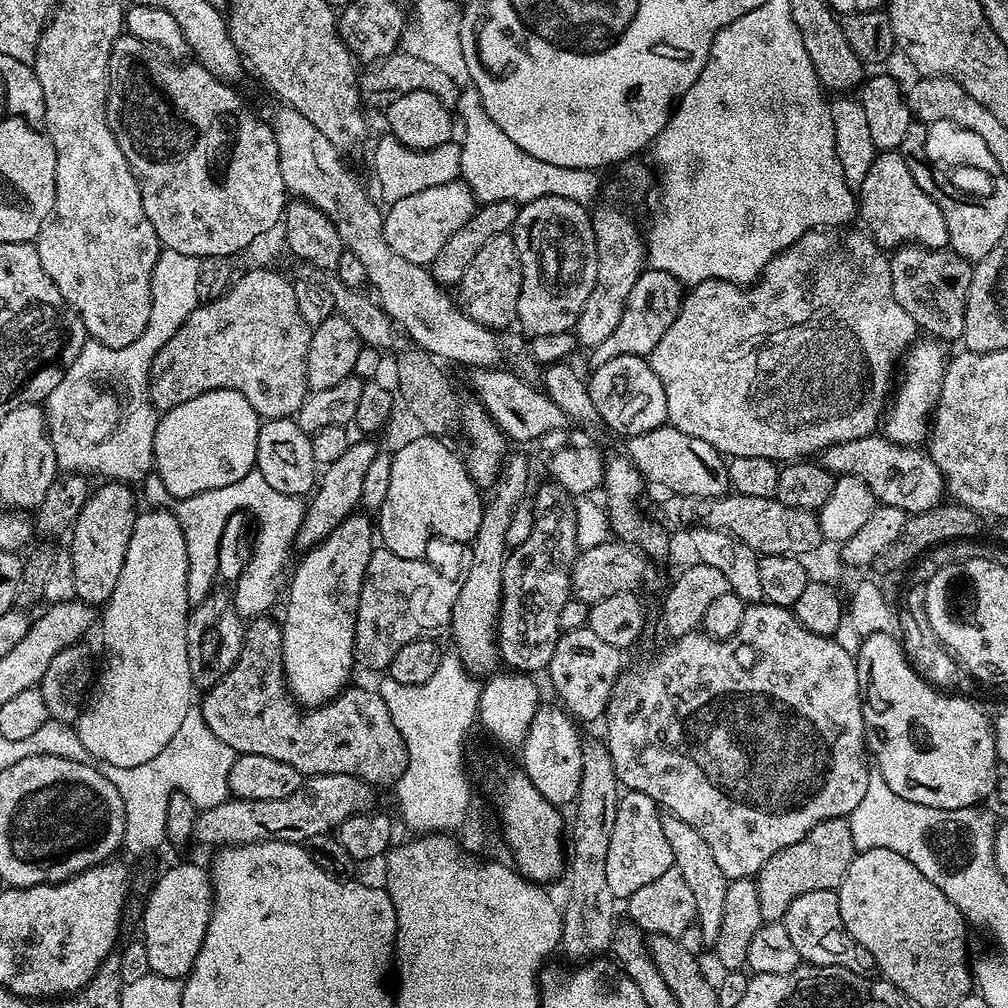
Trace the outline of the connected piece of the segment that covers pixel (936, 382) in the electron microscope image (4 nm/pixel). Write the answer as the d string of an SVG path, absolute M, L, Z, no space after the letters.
M924 338L907 349L902 360L904 377L900 380L900 389L897 392L895 389L890 400L890 407L882 420L883 435L893 440L895 444L920 446L925 443L930 432L929 417L933 415L936 401L940 398L940 387L946 367L944 348L943 343L932 338Z

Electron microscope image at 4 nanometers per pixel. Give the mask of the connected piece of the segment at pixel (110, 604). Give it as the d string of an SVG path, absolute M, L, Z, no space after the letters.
M170 510L141 511L126 546L126 558L122 562L122 574L118 574L118 586L114 586L114 594L110 594L107 604L102 608L104 648L108 651L108 657L104 660L104 669L101 672L99 669L94 691L81 711L80 719L74 724L78 738L92 755L93 761L113 763L118 767L142 766L154 758L177 733L186 712L194 706L194 685L186 650L189 611L188 555L182 526Z

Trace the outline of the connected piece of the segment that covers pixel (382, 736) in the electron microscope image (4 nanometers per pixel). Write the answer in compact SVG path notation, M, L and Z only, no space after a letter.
M265 614L247 621L238 662L234 662L232 669L203 693L204 701L199 701L198 707L206 726L237 754L262 754L262 758L278 758L278 762L287 762L289 766L294 766L294 770L301 772L305 778L346 774L357 776L359 780L365 780L377 789L384 788L387 784L388 787L395 785L408 765L408 750L379 691L372 689L371 692L368 688L348 686L328 704L319 704L317 708L305 710L296 703L284 682L284 663L280 657L282 628L270 617L271 615Z

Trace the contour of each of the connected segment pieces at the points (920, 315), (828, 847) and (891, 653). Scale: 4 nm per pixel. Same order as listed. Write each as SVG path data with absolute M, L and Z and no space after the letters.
M920 244L895 249L888 265L894 296L914 318L917 329L940 342L959 341L964 334L973 265L948 248L923 248Z
M844 818L818 822L806 838L794 842L794 846L786 846L786 850L778 850L778 854L774 854L774 858L770 858L770 862L766 862L755 877L758 906L762 906L764 921L783 921L786 910L790 910L790 902L794 902L794 898L802 898L802 894L839 889L856 853L854 834L850 834L850 826Z
M870 633L860 641L860 649L855 649L856 669L858 670L858 682L860 683L860 695L864 705L864 738L869 753L876 755L874 760L875 771L882 774L886 786L898 794L898 798L906 798L906 802L918 802L922 806L930 806L938 810L958 810L959 808L974 808L993 795L996 790L996 777L998 775L998 761L996 759L996 734L993 721L976 704L963 700L960 694L945 694L932 685L926 683L919 674L912 669L912 664L904 654L903 643L895 635L890 633Z

